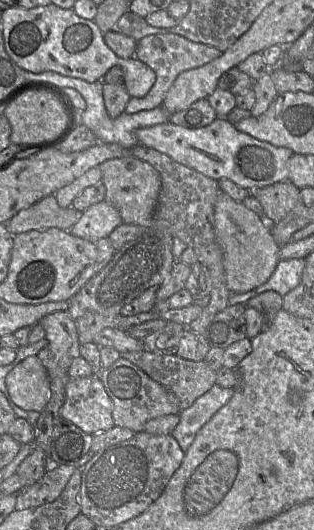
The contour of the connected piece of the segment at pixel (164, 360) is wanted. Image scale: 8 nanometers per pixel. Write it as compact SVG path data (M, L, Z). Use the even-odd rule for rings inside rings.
M146 349L124 352L121 356L139 367L165 389L173 392L179 400L180 411L189 408L197 398L216 384L216 372L211 370L205 361L187 360L177 355L156 354Z

